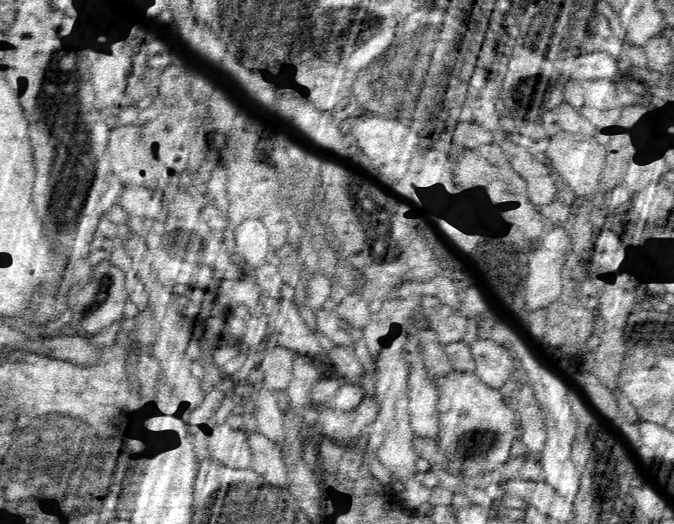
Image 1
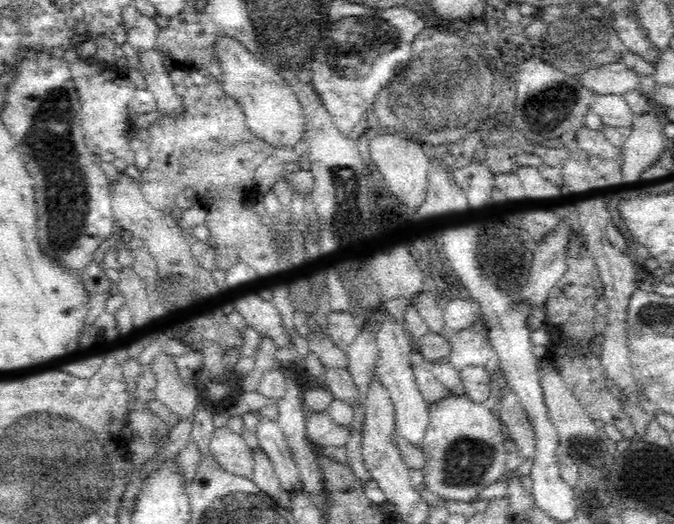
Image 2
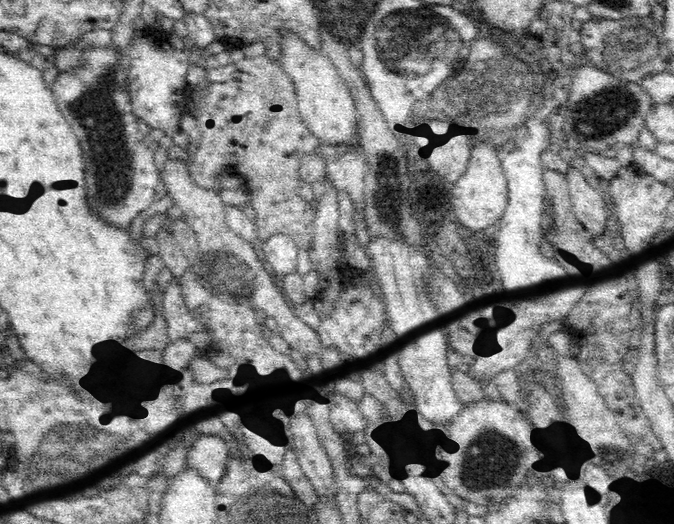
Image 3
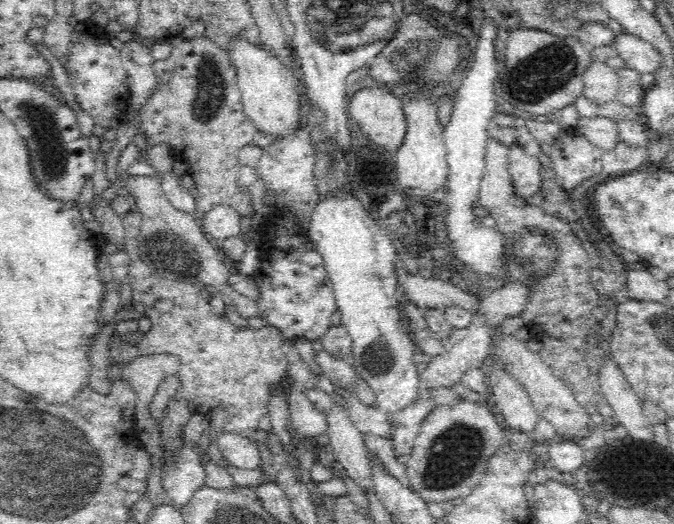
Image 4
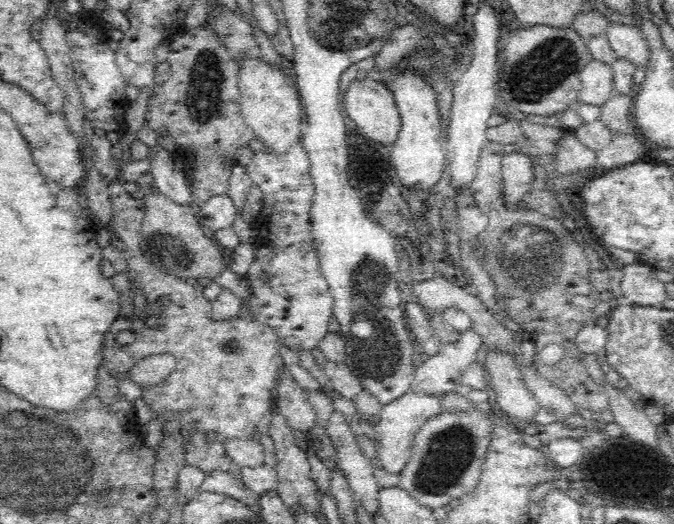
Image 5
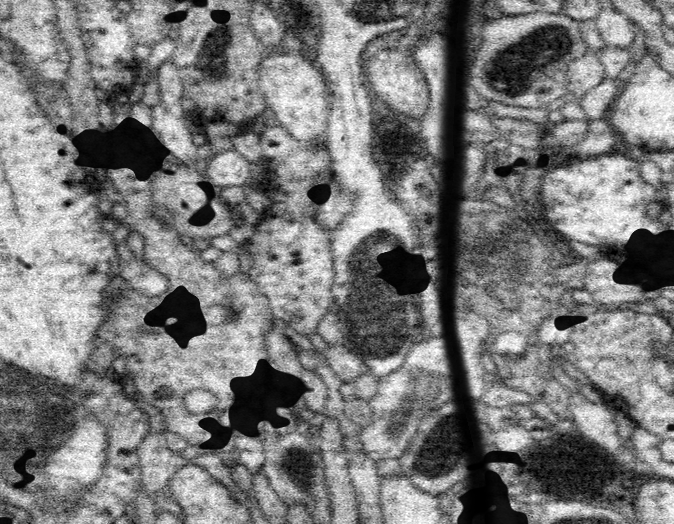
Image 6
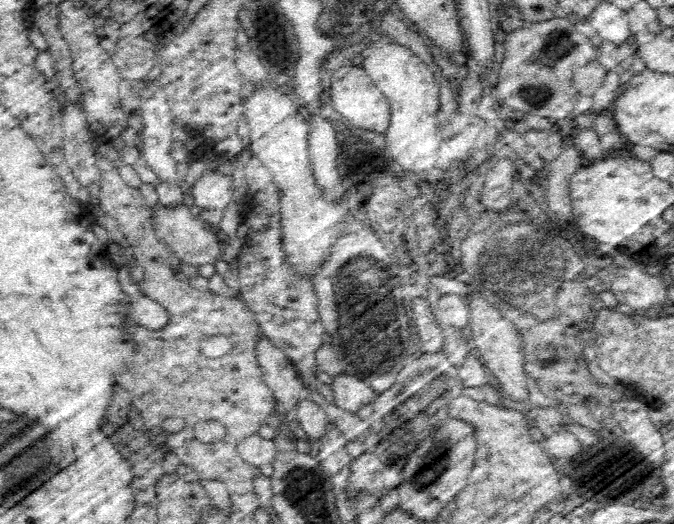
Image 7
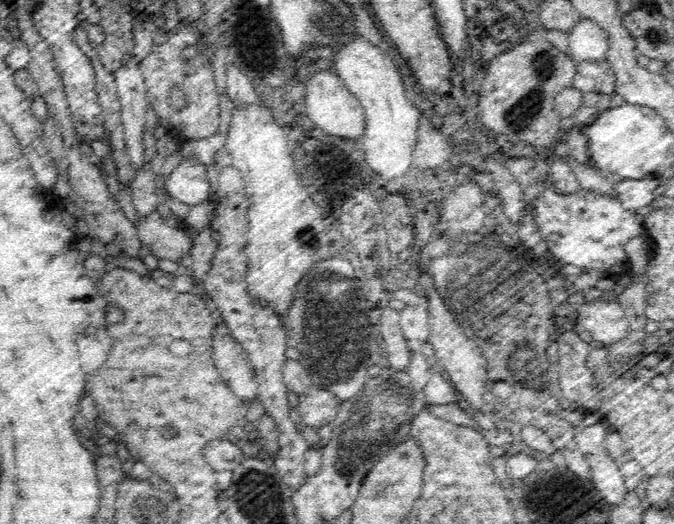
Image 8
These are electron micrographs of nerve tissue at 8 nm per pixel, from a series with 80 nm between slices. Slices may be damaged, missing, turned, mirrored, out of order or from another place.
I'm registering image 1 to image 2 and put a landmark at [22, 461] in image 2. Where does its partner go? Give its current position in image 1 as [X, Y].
[26, 458]

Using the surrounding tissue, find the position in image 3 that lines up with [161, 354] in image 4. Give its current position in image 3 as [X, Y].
[210, 375]

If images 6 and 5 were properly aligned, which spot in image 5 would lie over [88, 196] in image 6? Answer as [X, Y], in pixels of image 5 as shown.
[89, 237]

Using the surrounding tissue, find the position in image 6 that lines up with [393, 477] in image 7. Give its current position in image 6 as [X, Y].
[394, 456]

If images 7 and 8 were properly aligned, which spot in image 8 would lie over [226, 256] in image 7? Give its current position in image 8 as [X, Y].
[197, 260]

